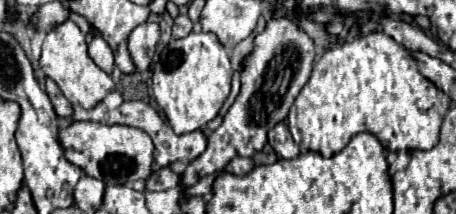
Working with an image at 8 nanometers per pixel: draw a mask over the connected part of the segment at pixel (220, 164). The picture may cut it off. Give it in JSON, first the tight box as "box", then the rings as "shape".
{"box":[180,18,314,186],"shape":[[[284,18],[268,20],[264,32],[256,36],[254,48],[244,60],[244,70],[240,74],[242,88],[238,98],[224,114],[222,126],[208,138],[206,152],[192,160],[180,176],[180,186],[192,186],[200,178],[214,174],[216,170],[224,170],[234,156],[254,156],[260,152],[266,144],[268,130],[288,116],[298,92],[308,82],[314,56],[312,38],[304,30],[298,30],[294,22]]]}

